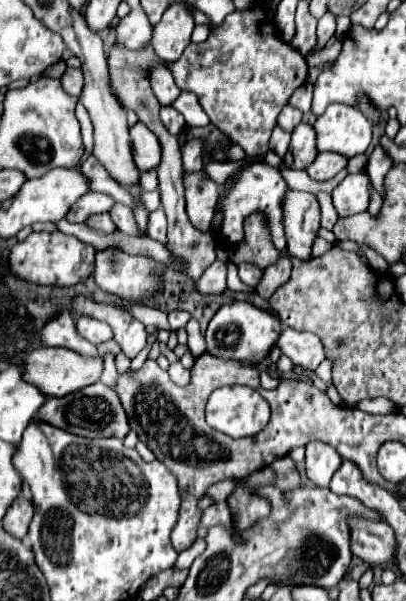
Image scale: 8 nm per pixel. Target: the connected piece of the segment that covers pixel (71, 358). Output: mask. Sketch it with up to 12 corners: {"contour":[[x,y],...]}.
{"contour":[[39,347],[23,357],[23,379],[63,397],[99,381],[103,359]]}

